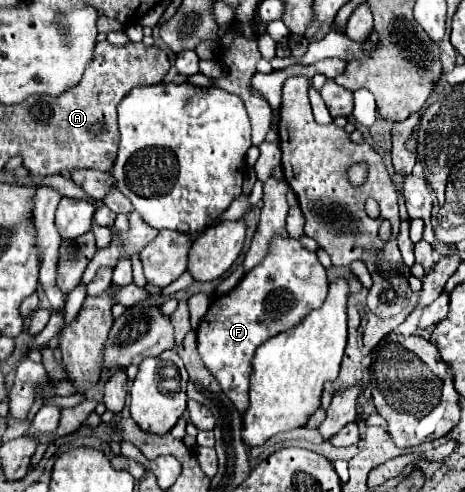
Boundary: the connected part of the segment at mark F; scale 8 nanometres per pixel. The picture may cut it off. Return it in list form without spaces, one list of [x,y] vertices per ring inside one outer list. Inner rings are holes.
[[[276,239],[270,245],[270,251],[266,259],[256,265],[252,271],[248,271],[242,281],[226,295],[212,301],[204,315],[204,323],[198,325],[198,353],[204,361],[204,365],[212,371],[212,375],[218,379],[222,391],[230,397],[234,407],[244,413],[248,409],[248,387],[252,377],[252,355],[254,351],[270,337],[278,335],[280,331],[286,331],[288,327],[294,327],[300,323],[308,311],[320,307],[326,299],[328,291],[328,279],[326,269],[320,265],[316,253],[304,249],[296,239]]]

